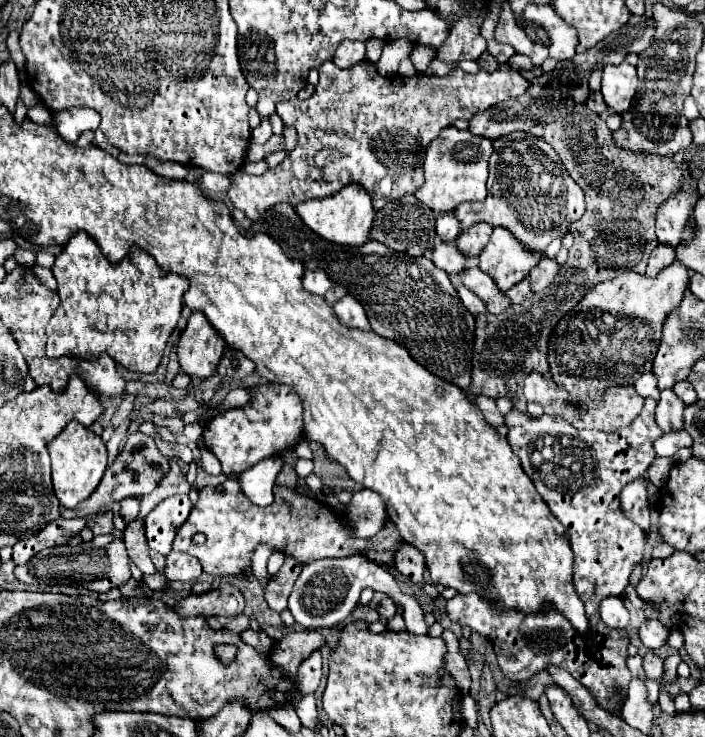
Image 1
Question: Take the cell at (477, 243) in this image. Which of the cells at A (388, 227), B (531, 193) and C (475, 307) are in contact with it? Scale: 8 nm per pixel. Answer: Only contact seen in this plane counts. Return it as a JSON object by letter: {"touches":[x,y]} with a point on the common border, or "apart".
{"A":"apart","B":{"touches":[478,223]},"C":"apart"}

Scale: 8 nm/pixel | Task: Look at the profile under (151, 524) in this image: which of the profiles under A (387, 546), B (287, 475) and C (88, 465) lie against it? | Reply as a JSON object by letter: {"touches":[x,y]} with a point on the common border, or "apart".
{"A":{"touches":[179,527]},"B":"apart","C":"apart"}

